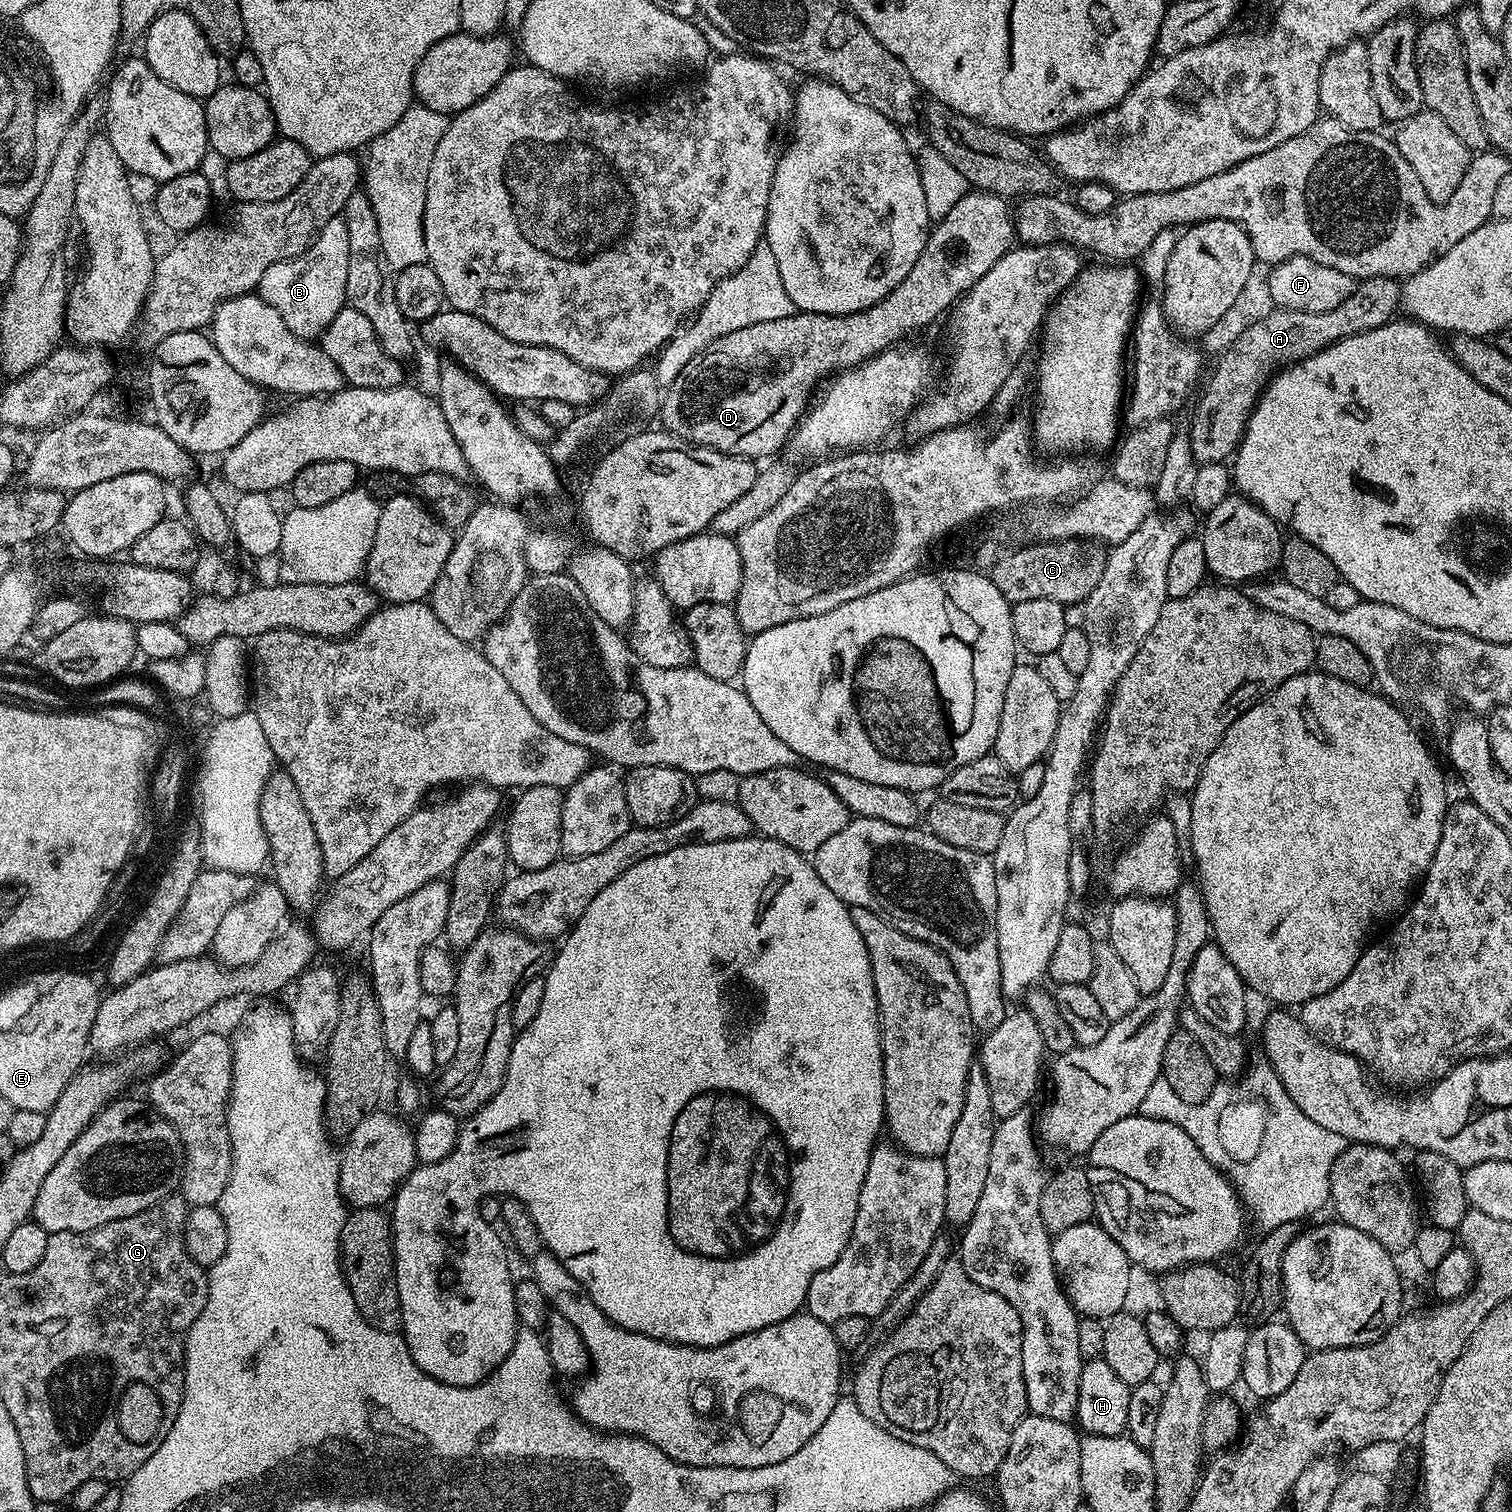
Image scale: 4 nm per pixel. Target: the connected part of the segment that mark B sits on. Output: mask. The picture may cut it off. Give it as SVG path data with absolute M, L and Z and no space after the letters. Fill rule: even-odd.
M337 218L326 222L320 235L301 256L270 266L270 270L262 274L258 294L279 310L282 322L286 322L294 334L315 341L346 307L346 266L349 262L350 238L347 237L346 222Z

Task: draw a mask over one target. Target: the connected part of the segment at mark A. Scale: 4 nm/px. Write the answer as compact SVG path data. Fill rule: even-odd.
M1375 276L1359 281L1350 298L1345 298L1329 312L1295 312L1273 307L1272 312L1266 313L1261 320L1242 329L1236 341L1221 354L1208 380L1208 389L1201 394L1192 412L1192 425L1186 428L1197 465L1227 461L1240 447L1244 427L1270 374L1296 364L1342 338L1350 338L1388 323L1397 315L1401 304L1401 281L1390 276Z

